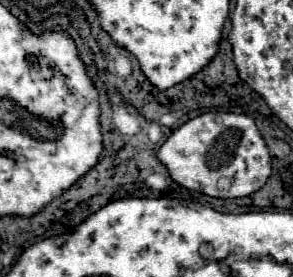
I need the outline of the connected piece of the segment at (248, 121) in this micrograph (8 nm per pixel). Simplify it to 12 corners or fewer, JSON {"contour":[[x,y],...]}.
{"contour":[[207,112],[157,150],[173,182],[221,199],[263,188],[253,118]]}

